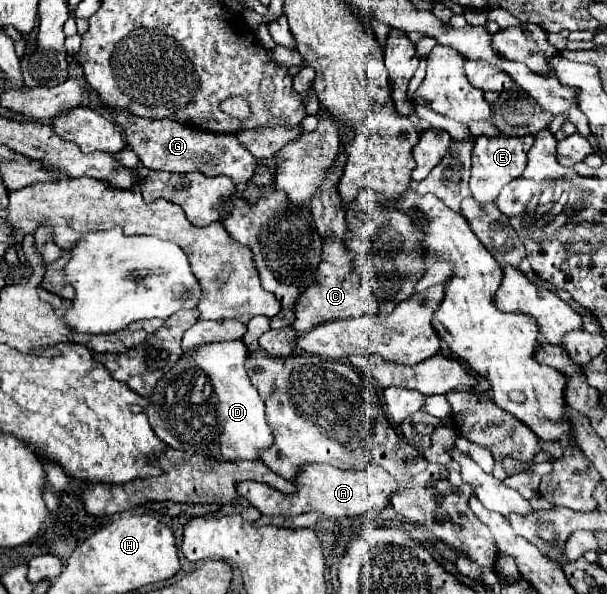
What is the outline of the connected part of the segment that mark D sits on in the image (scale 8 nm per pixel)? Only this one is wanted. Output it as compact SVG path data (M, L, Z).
M241 340L201 344L201 348L183 354L183 358L177 360L177 364L155 384L147 398L149 406L145 408L145 414L157 438L161 438L169 448L203 454L213 460L259 460L259 450L273 444L273 434L265 420L265 404L249 382L245 360L247 348Z

